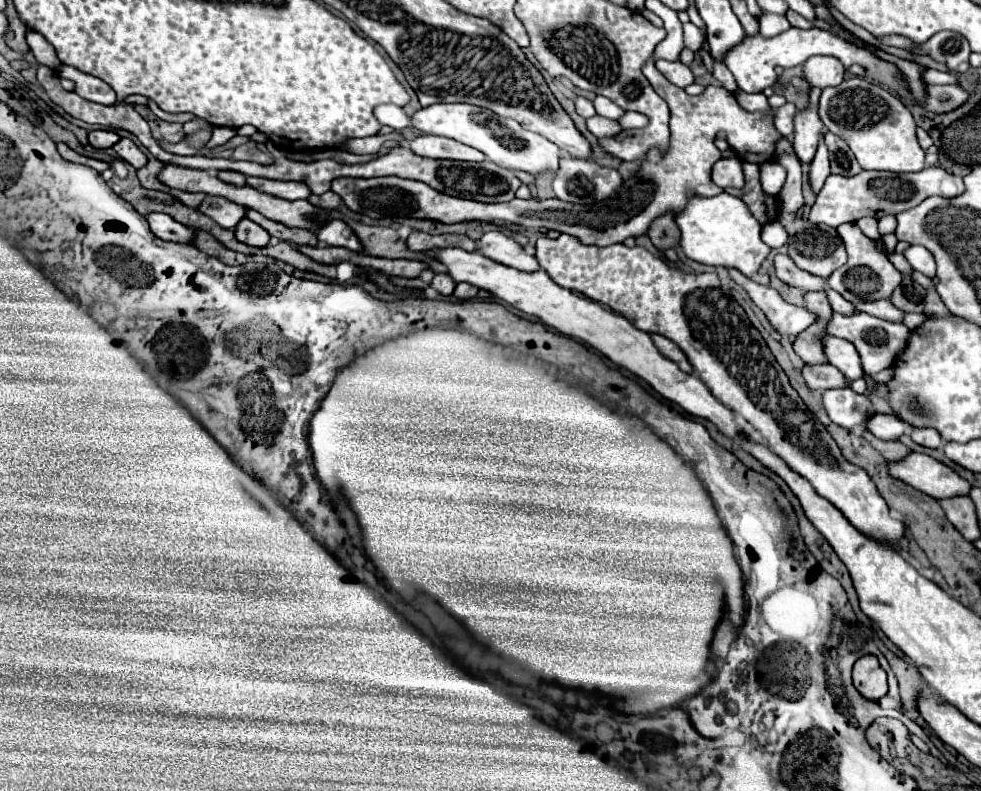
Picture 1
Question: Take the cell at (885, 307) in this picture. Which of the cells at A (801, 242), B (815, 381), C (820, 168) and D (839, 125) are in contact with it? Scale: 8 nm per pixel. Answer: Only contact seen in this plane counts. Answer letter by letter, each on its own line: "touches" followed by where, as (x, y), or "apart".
A: apart
B: apart
C: apart
D: apart

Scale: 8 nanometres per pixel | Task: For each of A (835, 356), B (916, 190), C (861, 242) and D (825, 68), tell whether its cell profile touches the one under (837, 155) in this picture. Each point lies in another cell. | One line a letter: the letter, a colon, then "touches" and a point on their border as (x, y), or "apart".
A: apart
B: touches (845, 176)
C: apart
D: apart

